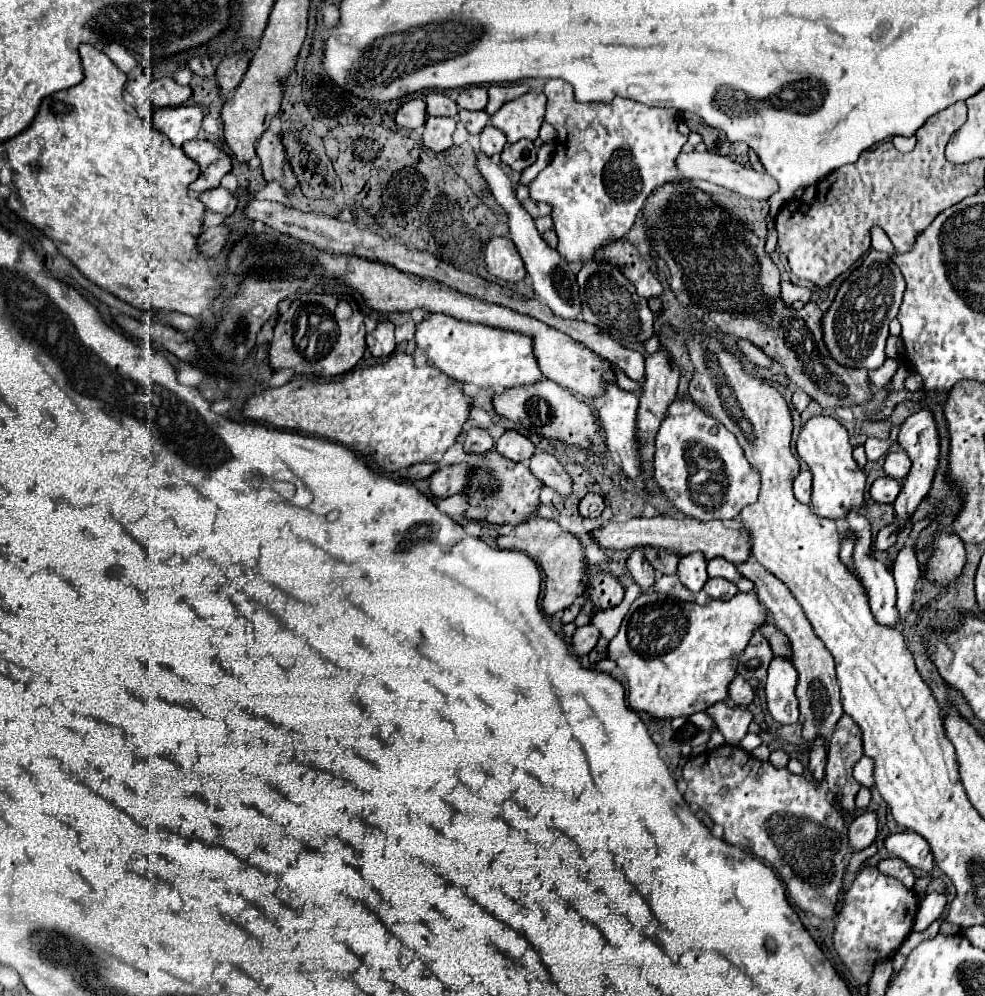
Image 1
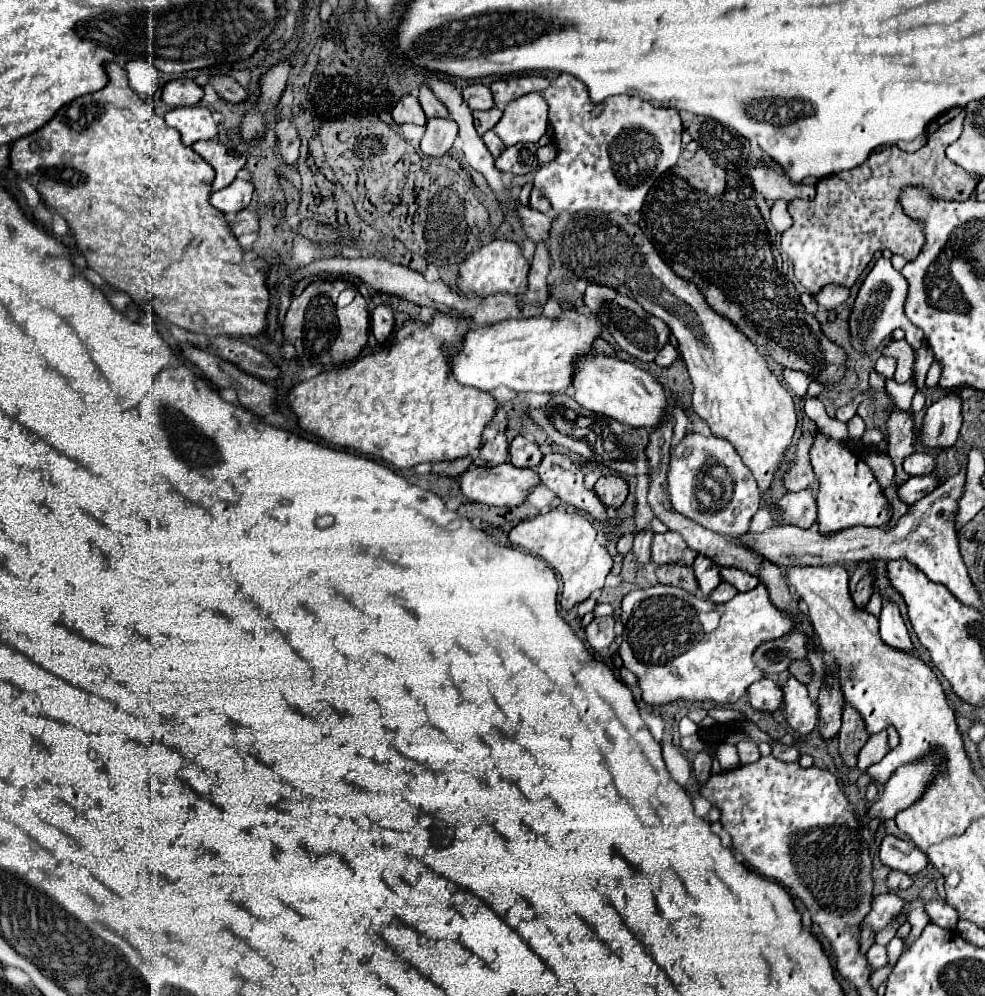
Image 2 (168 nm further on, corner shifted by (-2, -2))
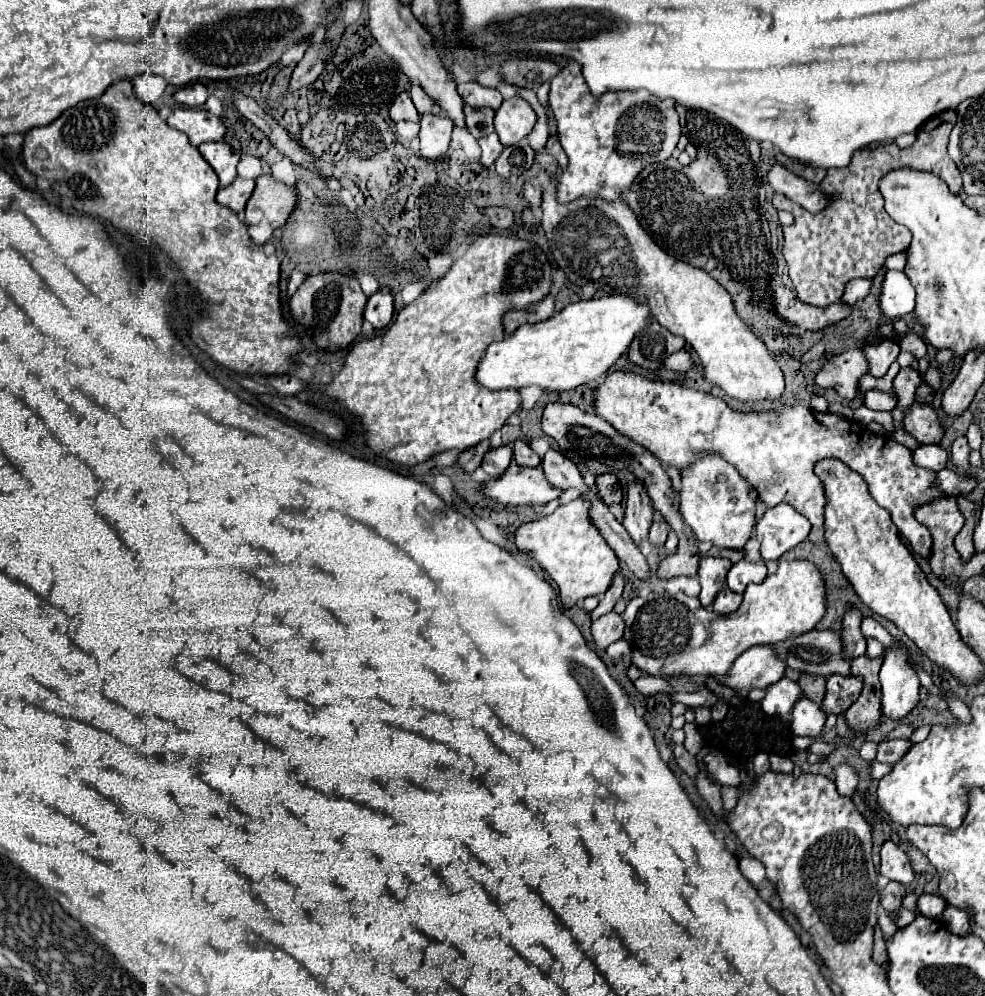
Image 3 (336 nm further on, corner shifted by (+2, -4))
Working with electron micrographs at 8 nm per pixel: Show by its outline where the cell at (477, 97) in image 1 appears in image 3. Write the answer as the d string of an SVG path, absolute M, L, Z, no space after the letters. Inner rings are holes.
M467 82L467 84L459 84L459 94L463 98L465 104L473 106L473 108L493 108L497 110L503 102L503 96L499 94L497 88L485 88L479 86L477 82Z

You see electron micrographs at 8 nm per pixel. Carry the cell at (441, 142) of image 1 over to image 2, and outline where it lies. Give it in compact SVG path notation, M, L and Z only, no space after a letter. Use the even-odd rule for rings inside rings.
M429 118L421 138L421 152L427 156L443 156L457 136L457 122L449 118Z

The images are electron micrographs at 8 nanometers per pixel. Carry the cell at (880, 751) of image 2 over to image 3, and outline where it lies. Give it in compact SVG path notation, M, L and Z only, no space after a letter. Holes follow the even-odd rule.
M885 740L877 744L877 756L875 760L879 762L889 762L895 764L903 758L903 754L909 750L909 740Z

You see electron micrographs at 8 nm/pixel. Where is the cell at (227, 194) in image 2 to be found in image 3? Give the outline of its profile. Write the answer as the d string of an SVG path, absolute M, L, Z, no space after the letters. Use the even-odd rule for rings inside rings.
M235 178L233 184L225 186L225 188L219 188L217 192L217 202L221 206L227 206L229 210L233 212L241 212L247 204L247 200L251 198L253 194L253 188L255 188L255 182L253 180L243 180L243 178Z

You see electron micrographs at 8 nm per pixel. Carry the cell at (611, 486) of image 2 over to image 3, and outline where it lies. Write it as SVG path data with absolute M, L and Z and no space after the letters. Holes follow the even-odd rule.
M601 474L597 476L597 490L599 490L599 496L603 498L605 504L619 504L621 498L623 498L623 492L621 492L621 484L617 480L617 476L613 474Z

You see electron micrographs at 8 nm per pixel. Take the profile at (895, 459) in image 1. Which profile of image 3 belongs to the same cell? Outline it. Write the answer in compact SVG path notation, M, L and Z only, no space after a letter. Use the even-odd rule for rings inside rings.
M921 444L921 446L913 452L913 462L915 462L917 466L929 468L929 470L933 470L933 472L943 470L943 468L947 466L947 460L949 460L947 452L945 452L941 446L937 446L937 444L929 444L929 446Z

